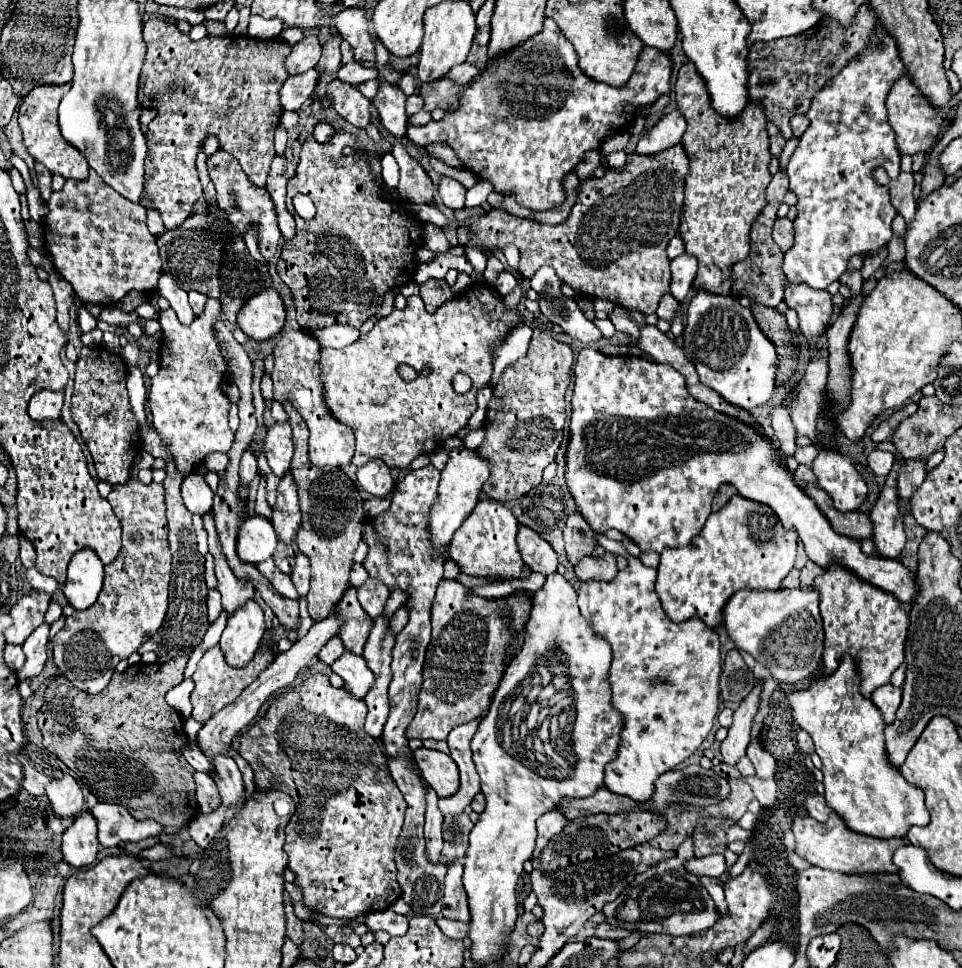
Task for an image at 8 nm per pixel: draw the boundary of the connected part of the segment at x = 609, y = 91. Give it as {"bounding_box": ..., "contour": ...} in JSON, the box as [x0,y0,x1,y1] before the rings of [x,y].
{"bounding_box":[406,18,672,210],"contour":[[[544,18],[544,28],[542,32],[538,32],[538,36],[532,36],[532,40],[526,40],[522,44],[518,44],[518,48],[514,48],[514,52],[504,52],[502,56],[498,56],[498,60],[492,60],[486,62],[486,66],[478,72],[478,76],[474,80],[470,80],[462,92],[458,94],[458,108],[454,110],[446,110],[444,118],[440,122],[434,122],[430,120],[426,126],[408,126],[406,134],[408,138],[418,144],[418,146],[428,146],[430,142],[446,142],[458,156],[458,160],[462,162],[462,166],[466,170],[470,170],[478,180],[488,180],[496,192],[504,192],[504,194],[510,194],[518,204],[522,204],[524,208],[530,208],[530,210],[552,210],[552,208],[558,208],[564,200],[566,200],[566,190],[564,190],[564,176],[568,172],[572,172],[582,160],[584,160],[584,154],[586,152],[592,152],[592,150],[600,150],[602,142],[622,130],[630,130],[632,122],[636,120],[636,110],[644,108],[644,106],[650,106],[654,104],[660,96],[664,94],[670,94],[670,78],[672,78],[672,62],[670,62],[670,56],[662,50],[656,50],[656,48],[650,48],[650,46],[644,46],[642,52],[640,52],[640,58],[638,58],[638,64],[634,68],[634,76],[630,76],[630,80],[624,84],[624,88],[614,88],[614,86],[608,86],[608,84],[602,84],[598,80],[590,80],[580,68],[578,68],[578,54],[574,52],[574,46],[570,44],[570,40],[566,40],[566,36],[562,36],[560,28],[556,26],[554,20],[550,18]]]}

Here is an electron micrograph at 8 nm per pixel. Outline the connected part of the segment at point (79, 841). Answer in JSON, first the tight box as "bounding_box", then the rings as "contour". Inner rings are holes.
{"bounding_box":[62,810,98,868],"contour":[[[90,810],[82,812],[74,824],[64,832],[62,838],[62,856],[74,868],[92,866],[98,856],[98,826]]]}

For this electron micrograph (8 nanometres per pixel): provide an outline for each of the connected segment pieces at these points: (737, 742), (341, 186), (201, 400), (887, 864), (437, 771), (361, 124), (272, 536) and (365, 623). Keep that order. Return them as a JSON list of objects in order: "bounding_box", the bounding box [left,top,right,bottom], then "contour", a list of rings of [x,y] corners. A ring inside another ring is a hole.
[{"bounding_box":[720,688,760,768],"contour":[[[754,688],[750,692],[750,696],[746,696],[746,700],[734,712],[734,722],[732,722],[732,726],[728,730],[726,740],[720,746],[722,762],[732,766],[732,768],[736,768],[738,760],[742,756],[746,756],[746,748],[750,744],[752,720],[754,720],[754,714],[758,712],[758,702],[760,702],[760,690]]]},{"bounding_box":[276,134,422,328],"contour":[[[334,134],[326,144],[318,144],[318,140],[310,136],[302,144],[296,176],[288,182],[286,206],[296,220],[296,236],[284,242],[276,270],[284,284],[288,284],[292,290],[298,314],[296,320],[302,328],[326,328],[332,324],[348,324],[352,328],[360,328],[366,318],[374,316],[380,310],[382,296],[388,290],[410,282],[416,272],[414,256],[422,246],[422,224],[408,216],[402,216],[400,204],[384,200],[376,192],[368,160],[360,156],[344,156],[344,146],[362,148],[350,134]],[[298,192],[310,196],[314,202],[316,216],[312,220],[304,220],[296,214],[292,198]]]},{"bounding_box":[148,298,234,478],"contour":[[[208,298],[204,312],[196,316],[190,326],[180,324],[172,308],[162,310],[158,316],[164,336],[162,350],[158,350],[160,372],[152,378],[148,408],[154,430],[184,478],[190,476],[208,454],[228,452],[234,440],[234,432],[228,426],[230,398],[222,392],[228,374],[228,360],[220,350],[216,340],[218,332],[214,328],[222,314],[220,304],[220,298]]]},{"bounding_box":[792,812,908,874],"contour":[[[836,812],[830,814],[828,822],[818,822],[810,816],[796,818],[792,822],[792,832],[796,836],[796,854],[806,858],[812,866],[824,868],[824,870],[836,870],[846,874],[870,874],[870,872],[896,872],[892,856],[896,848],[902,844],[908,844],[906,838],[870,838],[860,832],[852,832],[842,818],[838,818]]]},{"bounding_box":[414,748,458,798],"contour":[[[418,748],[414,752],[414,762],[422,774],[422,778],[428,782],[430,788],[434,788],[434,792],[440,798],[452,796],[458,786],[458,766],[456,762],[440,752],[440,750],[428,750],[428,748]]]},{"bounding_box":[326,78,372,132],"contour":[[[334,78],[326,86],[326,96],[332,100],[332,108],[342,118],[346,118],[350,124],[354,124],[358,128],[368,128],[368,132],[372,132],[370,100],[364,98],[362,92],[354,84],[348,84],[348,82]]]},{"bounding_box":[238,516,276,564],"contour":[[[248,516],[238,532],[238,556],[244,562],[260,564],[276,552],[276,532],[264,516]]]},{"bounding_box":[334,586,374,654],"contour":[[[348,586],[342,600],[336,604],[334,612],[342,616],[342,632],[340,638],[346,646],[346,650],[352,650],[354,654],[362,654],[362,648],[370,636],[370,628],[374,622],[370,616],[362,610],[358,598],[356,598],[356,588]]]}]

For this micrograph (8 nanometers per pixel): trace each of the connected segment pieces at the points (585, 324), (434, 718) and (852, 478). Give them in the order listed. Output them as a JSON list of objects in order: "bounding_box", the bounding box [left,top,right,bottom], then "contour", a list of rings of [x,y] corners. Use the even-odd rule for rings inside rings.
[{"bounding_box":[530,266,608,346],"contour":[[[544,266],[532,276],[530,286],[540,294],[540,312],[552,324],[558,324],[564,332],[578,338],[586,346],[608,342],[602,332],[598,332],[598,328],[594,328],[594,324],[582,314],[578,304],[560,292],[560,284],[562,280],[550,266]]]},{"bounding_box":[406,580,530,740],"contour":[[[442,580],[438,584],[436,600],[432,604],[432,640],[426,650],[426,660],[424,660],[424,684],[420,690],[418,698],[418,710],[414,720],[410,722],[406,730],[406,738],[432,738],[432,740],[446,740],[452,728],[458,724],[470,722],[490,706],[492,694],[498,688],[508,652],[512,648],[512,642],[516,640],[516,634],[522,632],[528,614],[530,614],[530,592],[526,590],[516,590],[504,598],[482,598],[474,594],[470,588],[460,584],[458,580]]]},{"bounding_box":[812,450,868,510],"contour":[[[822,450],[816,456],[812,470],[816,474],[818,486],[824,488],[834,500],[836,510],[858,510],[858,506],[864,502],[868,486],[848,454],[836,450]]]}]

